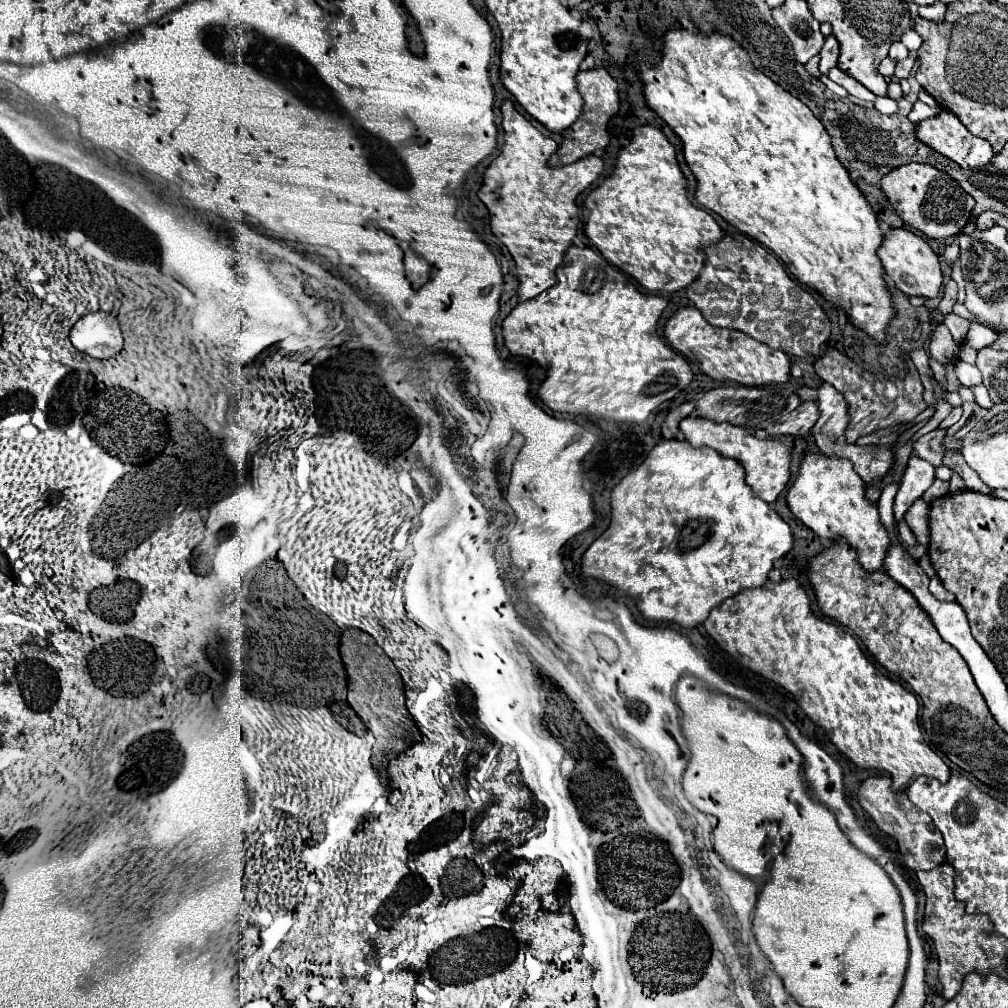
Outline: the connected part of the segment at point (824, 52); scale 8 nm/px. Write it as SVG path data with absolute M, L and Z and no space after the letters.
M833 34L825 38L825 44L823 44L819 56L821 56L821 62L819 62L821 74L827 74L833 66L837 66L837 58L839 58L839 42L837 42L837 38L835 38Z

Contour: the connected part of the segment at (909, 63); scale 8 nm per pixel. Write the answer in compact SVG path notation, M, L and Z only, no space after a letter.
M910 57L897 62L894 75L899 79L907 79L907 77L910 76L914 64L915 60L911 59Z

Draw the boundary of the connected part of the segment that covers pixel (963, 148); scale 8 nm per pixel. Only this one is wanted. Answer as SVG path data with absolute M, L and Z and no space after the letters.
M941 108L941 112L939 112L937 116L933 116L933 118L921 120L921 122L915 126L915 134L917 134L917 138L919 138L925 146L929 146L929 148L933 148L937 154L941 154L941 156L945 156L945 158L957 162L961 168L979 168L979 166L985 166L985 164L993 158L993 154L995 154L993 148L991 148L991 144L989 144L987 140L981 140L981 138L973 136L973 134L963 126L963 122L961 122L953 112L949 112L947 108Z

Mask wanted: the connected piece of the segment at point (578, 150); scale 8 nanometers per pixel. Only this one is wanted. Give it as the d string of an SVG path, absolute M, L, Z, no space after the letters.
M603 68L577 72L577 90L579 90L585 104L583 104L583 112L577 118L577 122L571 128L567 128L563 134L563 136L567 136L567 164L573 164L585 156L591 156L593 152L597 152L609 144L607 122L619 110L617 82Z

